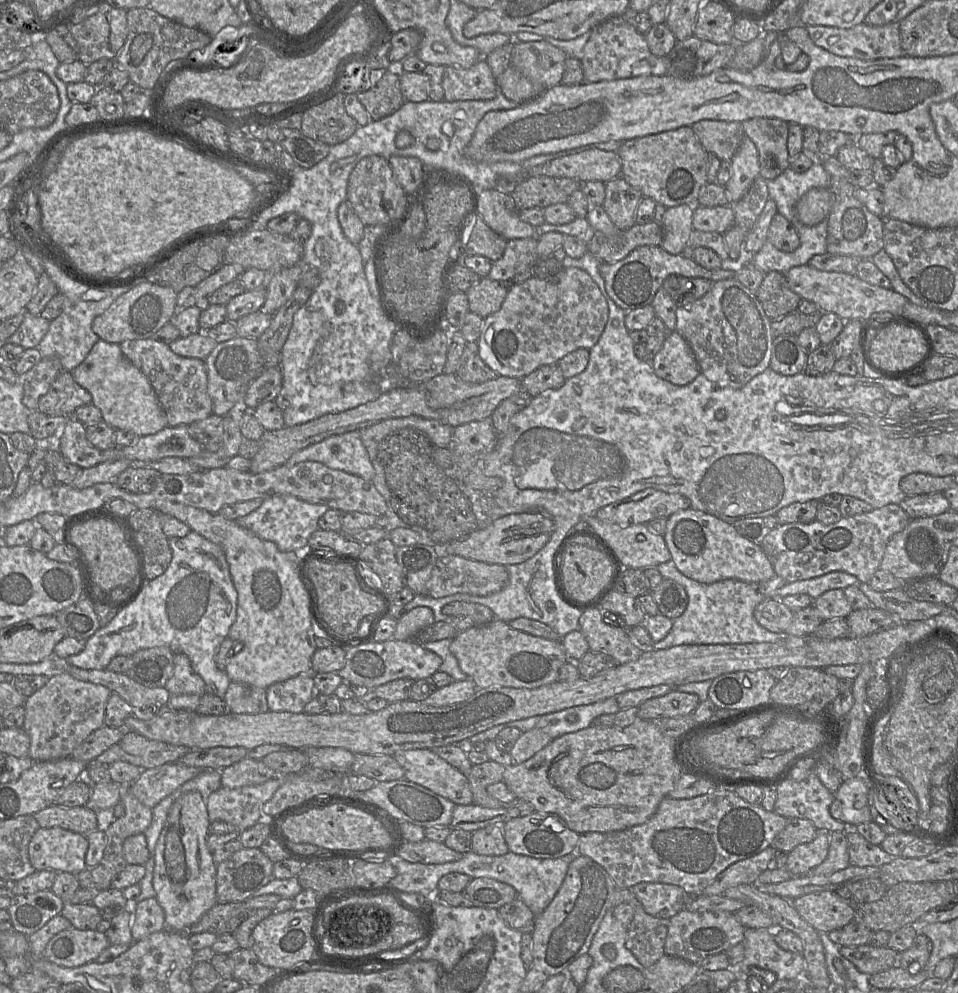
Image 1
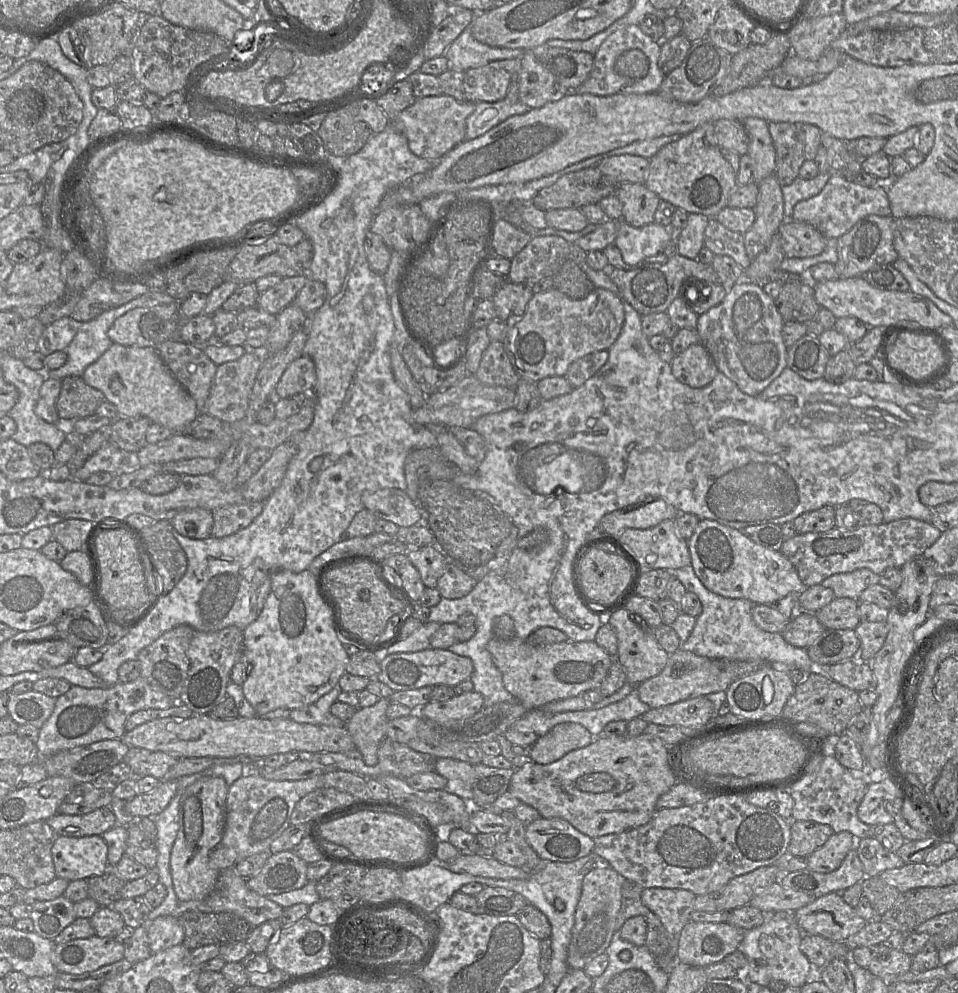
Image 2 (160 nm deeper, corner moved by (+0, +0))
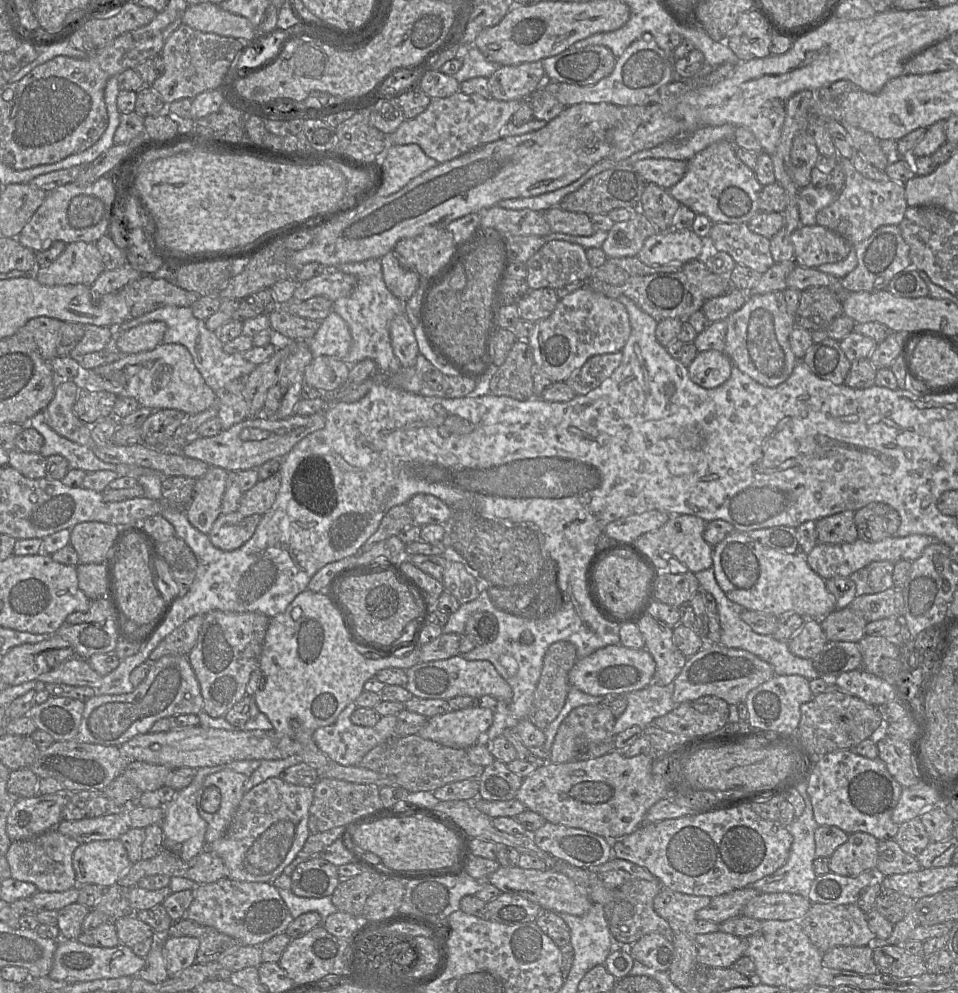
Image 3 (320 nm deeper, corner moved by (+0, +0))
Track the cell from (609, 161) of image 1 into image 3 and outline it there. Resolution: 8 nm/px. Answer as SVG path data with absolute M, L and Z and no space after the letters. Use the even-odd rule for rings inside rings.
M645 158L635 161L633 166L646 182L668 189L682 179L687 162L666 158Z

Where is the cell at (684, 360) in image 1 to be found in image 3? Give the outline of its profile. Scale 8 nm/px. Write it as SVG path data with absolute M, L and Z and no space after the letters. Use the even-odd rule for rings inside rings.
M707 350L697 354L688 366L688 371L694 383L712 389L722 385L729 379L732 368L732 361L724 352Z

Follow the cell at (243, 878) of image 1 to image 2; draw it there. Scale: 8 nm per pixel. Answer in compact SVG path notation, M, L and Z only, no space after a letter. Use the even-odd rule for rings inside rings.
M293 851L271 854L262 869L245 878L248 887L262 896L299 889L307 884L308 863Z

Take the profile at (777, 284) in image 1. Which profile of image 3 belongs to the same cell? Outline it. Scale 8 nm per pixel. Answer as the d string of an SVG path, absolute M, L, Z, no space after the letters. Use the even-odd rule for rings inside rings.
M809 287L801 291L794 323L810 332L826 330L842 314L842 301L828 287Z

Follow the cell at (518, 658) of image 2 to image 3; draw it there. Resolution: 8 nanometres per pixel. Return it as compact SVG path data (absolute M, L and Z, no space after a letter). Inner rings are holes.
M608 645L578 659L569 672L569 684L586 694L609 698L647 687L653 682L655 669L655 661L647 650Z

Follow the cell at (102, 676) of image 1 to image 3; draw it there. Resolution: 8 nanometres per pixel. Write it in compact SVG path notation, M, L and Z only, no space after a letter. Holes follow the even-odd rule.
M76 656L50 672L40 675L37 679L41 682L40 687L55 683L69 686L89 686L97 690L103 683L103 677L93 670L87 659Z

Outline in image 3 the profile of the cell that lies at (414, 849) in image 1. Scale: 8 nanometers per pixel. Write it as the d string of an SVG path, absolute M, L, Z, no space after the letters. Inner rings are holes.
M500 866L487 878L487 882L502 892L520 895L539 904L543 909L559 913L582 916L587 913L593 902L586 890L570 878L554 870L523 869L518 866Z

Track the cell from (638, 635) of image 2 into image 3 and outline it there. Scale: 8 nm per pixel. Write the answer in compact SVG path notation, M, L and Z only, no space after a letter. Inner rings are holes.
M648 613L637 625L645 641L644 649L652 655L656 664L653 683L671 684L687 660L673 642L673 628L659 622Z

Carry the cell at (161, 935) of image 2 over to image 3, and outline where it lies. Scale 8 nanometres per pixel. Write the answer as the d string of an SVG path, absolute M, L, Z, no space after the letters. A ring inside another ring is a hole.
M168 937L163 945L166 968L171 975L178 974L196 963L199 940L195 937Z

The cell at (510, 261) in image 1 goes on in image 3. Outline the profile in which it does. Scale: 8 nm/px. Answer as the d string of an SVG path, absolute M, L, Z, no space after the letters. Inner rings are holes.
M564 240L546 242L525 265L525 280L531 289L557 289L584 282L595 271L587 259L586 249Z

